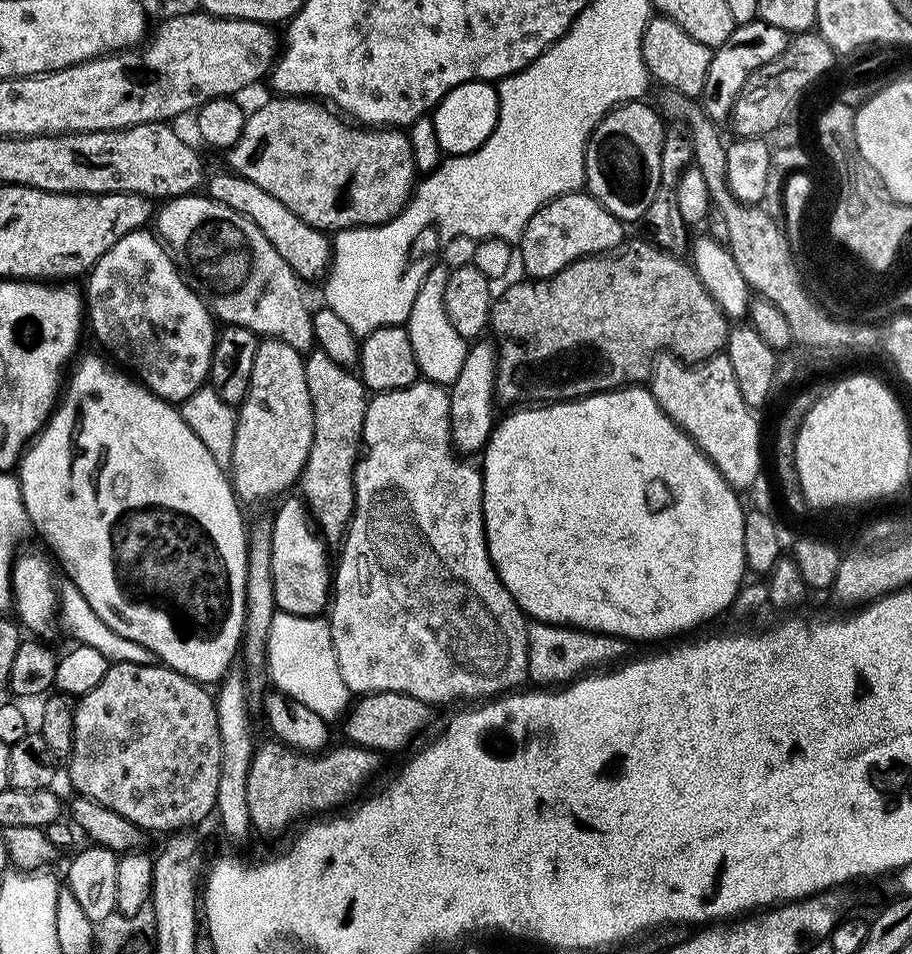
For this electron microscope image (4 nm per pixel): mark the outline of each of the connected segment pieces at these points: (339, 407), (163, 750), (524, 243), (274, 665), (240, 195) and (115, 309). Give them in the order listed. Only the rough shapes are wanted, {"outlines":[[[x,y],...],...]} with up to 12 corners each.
{"outlines":[[[304,356],[314,438],[298,492],[340,542],[370,393],[353,369]],[[112,664],[68,780],[145,833],[216,812],[213,693]],[[587,191],[543,204],[518,260],[545,280],[581,256],[625,243],[619,220]],[[277,610],[266,676],[335,722],[349,711],[329,625]],[[231,170],[206,194],[250,218],[301,281],[332,267],[332,242]],[[151,231],[87,273],[93,334],[158,398],[205,387],[217,321]]]}

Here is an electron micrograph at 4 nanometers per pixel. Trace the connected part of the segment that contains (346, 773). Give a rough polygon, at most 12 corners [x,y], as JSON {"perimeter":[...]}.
{"perimeter":[[268,738],[246,806],[264,836],[351,805],[382,756]]}

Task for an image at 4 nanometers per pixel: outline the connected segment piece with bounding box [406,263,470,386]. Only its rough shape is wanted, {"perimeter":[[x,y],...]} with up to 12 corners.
{"perimeter":[[429,267],[407,330],[420,376],[452,385],[470,344],[446,314],[449,269]]}

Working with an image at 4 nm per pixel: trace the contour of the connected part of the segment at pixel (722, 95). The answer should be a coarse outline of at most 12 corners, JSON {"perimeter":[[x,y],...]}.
{"perimeter":[[759,18],[715,49],[698,97],[727,121],[748,75],[786,50],[790,33]]}

